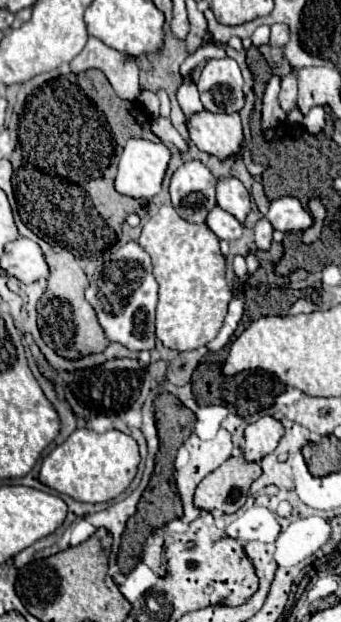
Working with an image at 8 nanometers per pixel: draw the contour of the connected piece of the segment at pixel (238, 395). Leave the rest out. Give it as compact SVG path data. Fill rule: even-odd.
M202 363L196 367L192 375L192 393L196 397L198 405L226 405L234 409L238 415L248 415L254 417L268 409L274 399L284 391L284 385L266 371L242 371L238 375L226 377L220 373L220 365L216 363Z

